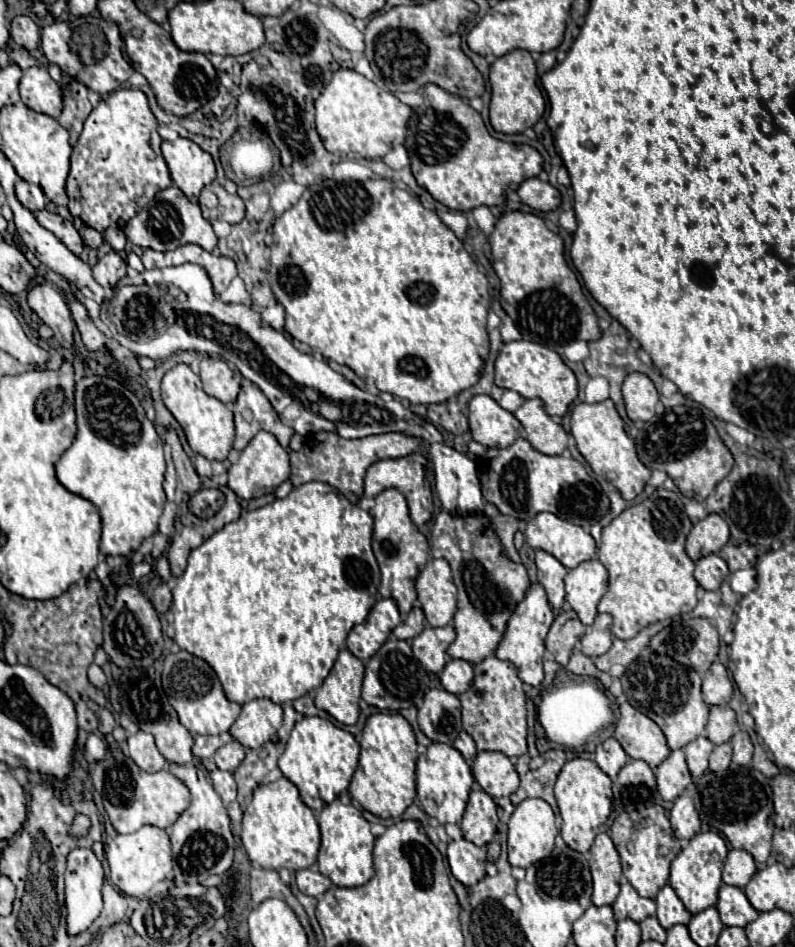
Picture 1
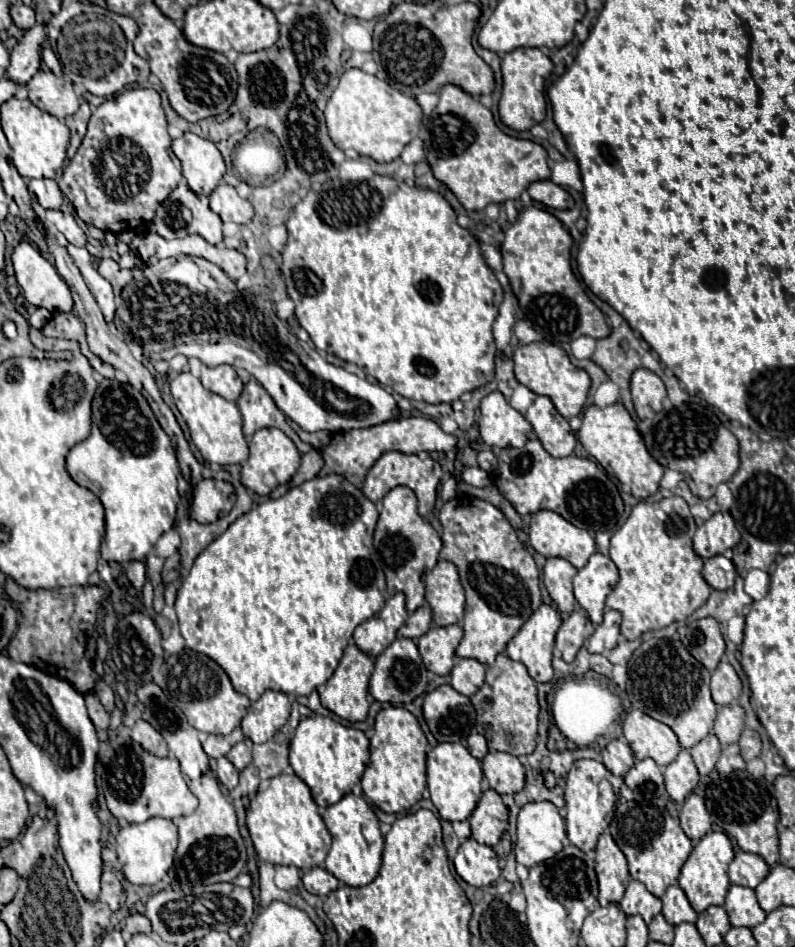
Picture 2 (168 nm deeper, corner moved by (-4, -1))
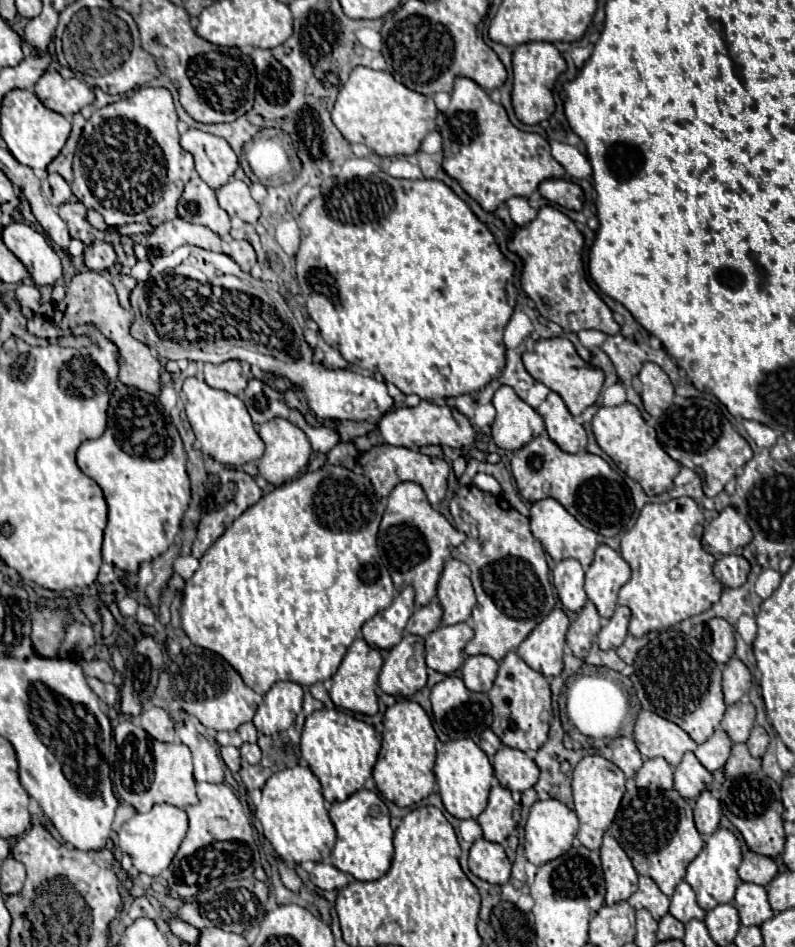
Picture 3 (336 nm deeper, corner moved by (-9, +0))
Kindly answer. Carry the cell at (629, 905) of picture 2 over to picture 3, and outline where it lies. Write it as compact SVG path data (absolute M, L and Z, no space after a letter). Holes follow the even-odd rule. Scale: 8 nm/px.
M640 876L640 884L638 890L628 898L628 904L636 910L646 908L650 910L650 914L660 920L666 912L668 912L668 896L662 894L662 890L656 886L656 882L648 876Z

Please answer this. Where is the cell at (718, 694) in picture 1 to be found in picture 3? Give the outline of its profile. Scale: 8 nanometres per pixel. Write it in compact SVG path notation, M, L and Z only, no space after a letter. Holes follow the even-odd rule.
M732 656L722 670L722 688L724 688L724 700L726 704L736 704L752 684L752 674L744 666L744 662L736 656Z

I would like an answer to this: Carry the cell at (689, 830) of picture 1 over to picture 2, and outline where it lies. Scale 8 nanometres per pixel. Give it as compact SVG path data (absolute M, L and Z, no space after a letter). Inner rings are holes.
M691 793L685 799L683 809L679 813L679 821L681 821L681 829L691 841L699 841L705 833L711 831L711 817L705 809L703 799L695 793Z

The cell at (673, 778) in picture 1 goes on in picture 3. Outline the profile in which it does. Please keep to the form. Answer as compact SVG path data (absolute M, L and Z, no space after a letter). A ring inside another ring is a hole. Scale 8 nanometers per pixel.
M694 752L684 754L682 762L674 768L674 788L686 800L692 800L692 798L700 796L700 792L704 792L712 784L712 780L714 780L712 772L708 772L698 762Z

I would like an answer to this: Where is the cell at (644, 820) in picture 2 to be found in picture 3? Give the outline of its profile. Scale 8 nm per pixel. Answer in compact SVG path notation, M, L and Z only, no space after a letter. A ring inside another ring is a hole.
M628 780L628 784L626 784L626 792L624 792L620 810L610 826L610 834L620 842L620 846L632 860L636 872L642 876L650 876L666 896L674 894L674 888L682 882L688 864L700 854L700 850L704 846L702 834L694 826L690 804L674 788L670 788L670 790L640 790L634 784L634 780Z

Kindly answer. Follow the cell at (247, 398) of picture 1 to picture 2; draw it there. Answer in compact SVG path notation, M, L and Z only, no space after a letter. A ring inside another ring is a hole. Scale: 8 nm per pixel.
M251 379L245 385L241 397L237 399L237 407L243 415L245 437L251 437L255 431L259 431L263 427L277 427L297 445L297 449L301 453L307 453L311 449L311 445L307 445L299 439L299 435L287 423L285 415L273 405L273 399L267 395L267 391L255 379Z

